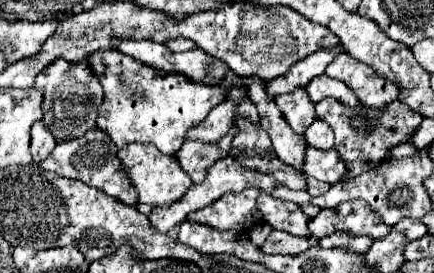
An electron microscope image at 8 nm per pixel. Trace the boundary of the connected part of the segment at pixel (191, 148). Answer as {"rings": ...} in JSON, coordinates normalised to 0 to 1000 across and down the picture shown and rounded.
{"rings":[[[537,451],[528,465],[523,495],[514,495],[495,524],[477,524],[477,538],[463,538],[472,524],[449,516],[449,509],[431,509],[417,531],[417,546],[408,553],[408,590],[440,641],[445,670],[463,670],[468,663],[468,641],[472,641],[477,612],[486,612],[486,597],[523,575],[528,546],[532,546],[532,516],[537,516],[541,495],[546,495],[546,458]]]}

